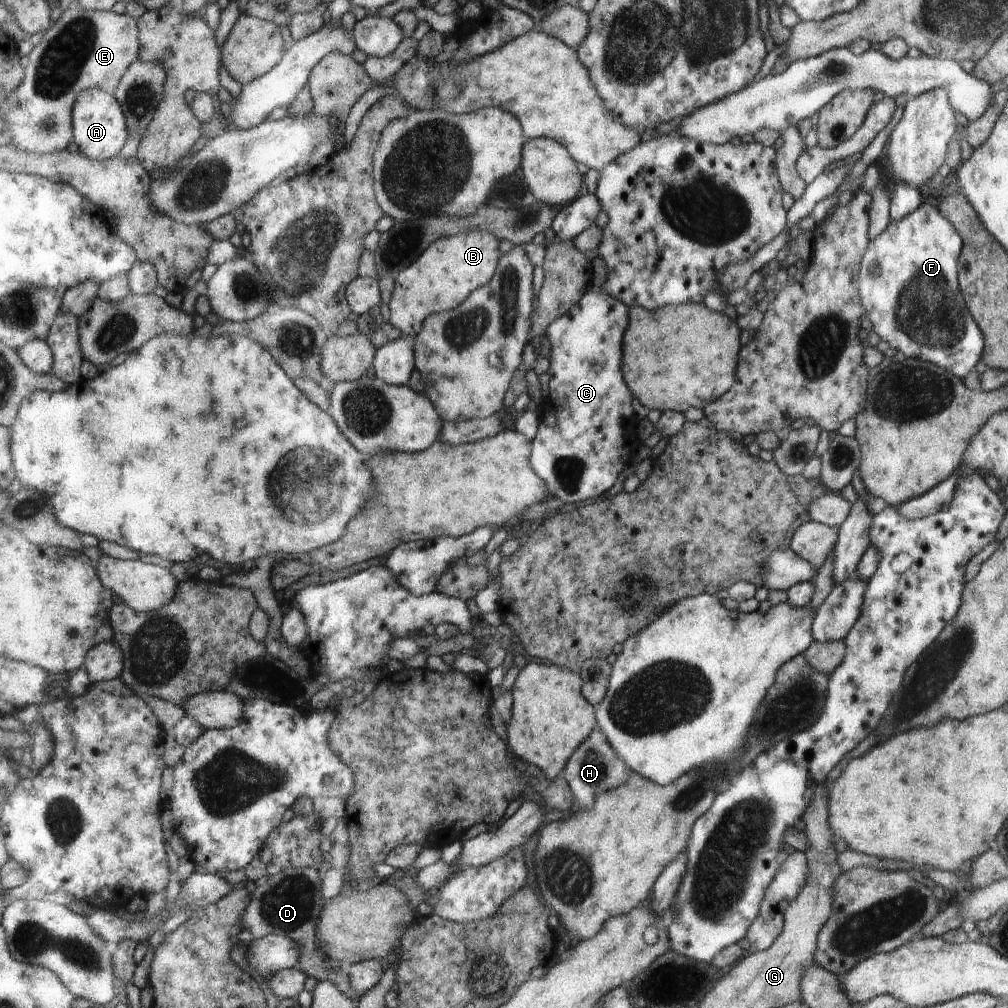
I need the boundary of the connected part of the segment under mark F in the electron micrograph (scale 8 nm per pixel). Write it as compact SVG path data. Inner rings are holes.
M921 204L905 218L891 220L891 225L877 238L870 241L867 253L859 271L859 295L872 330L882 341L888 342L905 359L920 359L950 370L952 374L964 378L980 360L984 350L984 336L976 322L972 320L966 302L958 288L956 264L962 252L962 240L955 227L936 207ZM872 266L878 268L878 276L873 276Z

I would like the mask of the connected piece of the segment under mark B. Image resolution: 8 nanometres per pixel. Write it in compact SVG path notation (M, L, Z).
M468 231L440 238L430 244L416 262L396 276L394 292L388 303L389 323L402 335L414 340L429 316L456 308L468 294L488 285L490 278L495 276L496 266L499 266L498 258L498 238L490 232Z

